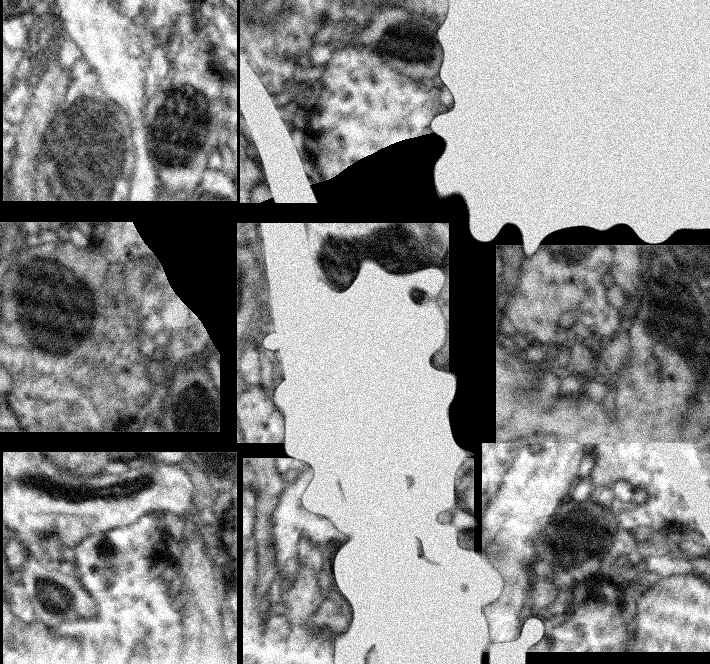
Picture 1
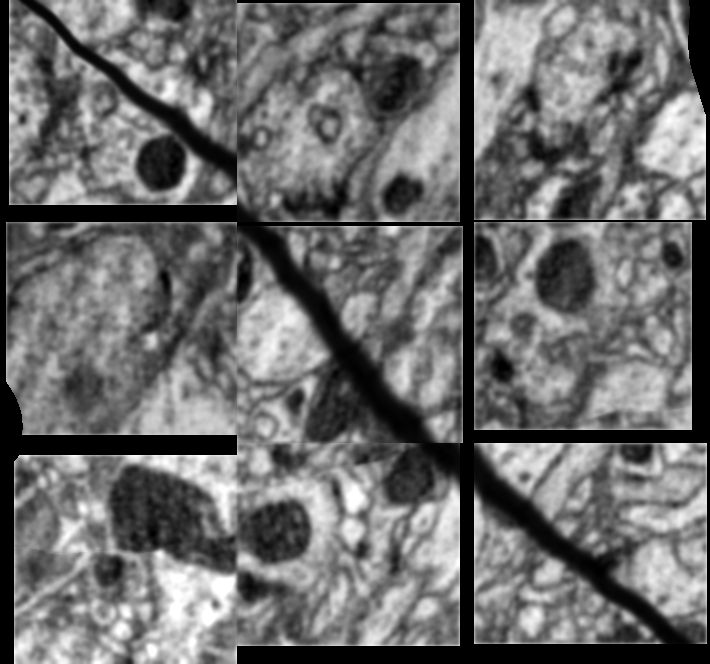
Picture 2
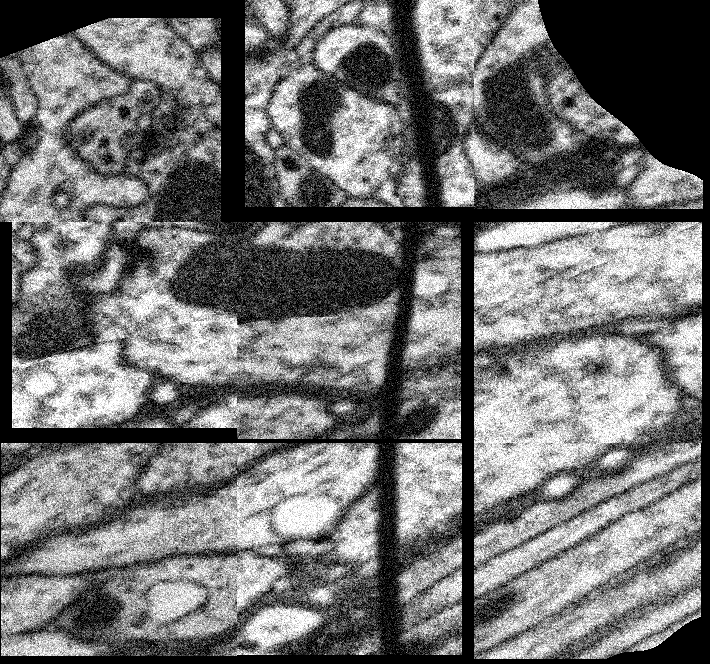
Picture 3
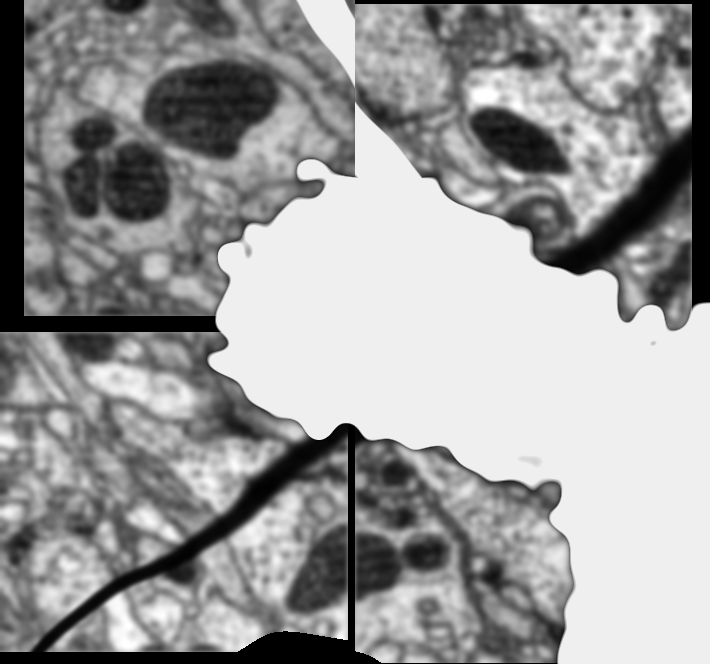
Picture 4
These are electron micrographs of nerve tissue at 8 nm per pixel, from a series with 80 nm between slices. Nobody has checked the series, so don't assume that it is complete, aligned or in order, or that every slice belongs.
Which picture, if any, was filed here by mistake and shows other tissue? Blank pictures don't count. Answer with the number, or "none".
3

